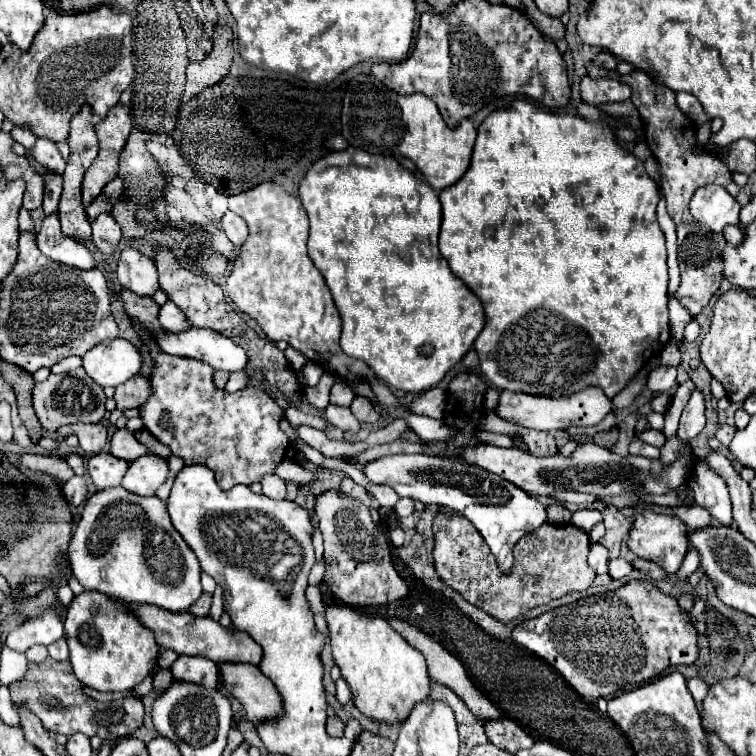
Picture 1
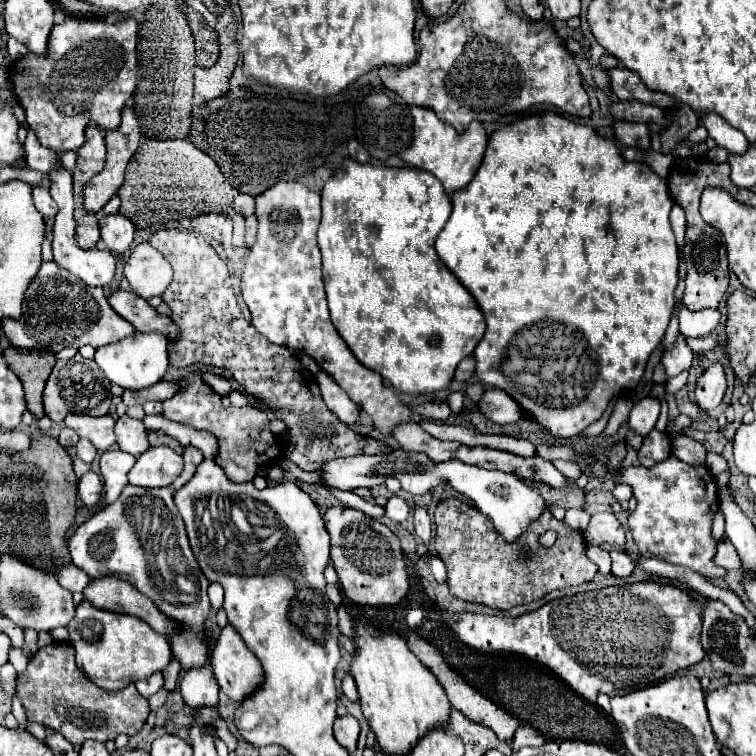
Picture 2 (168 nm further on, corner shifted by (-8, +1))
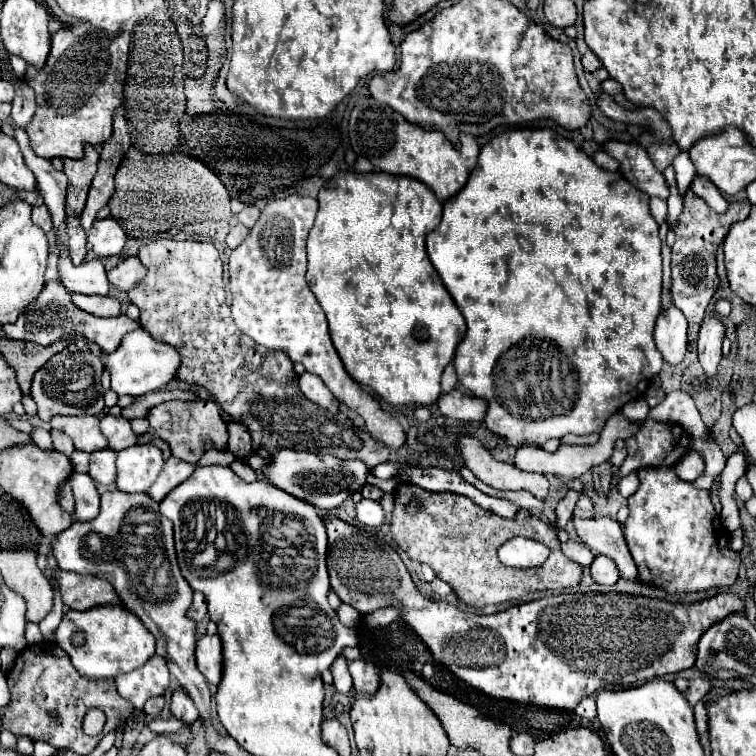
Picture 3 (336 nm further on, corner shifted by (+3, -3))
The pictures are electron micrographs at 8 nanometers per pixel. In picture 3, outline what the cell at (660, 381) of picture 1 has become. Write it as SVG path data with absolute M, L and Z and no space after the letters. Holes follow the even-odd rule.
M673 305L661 311L655 323L655 343L663 353L665 363L677 365L683 361L687 351L687 321L685 315Z

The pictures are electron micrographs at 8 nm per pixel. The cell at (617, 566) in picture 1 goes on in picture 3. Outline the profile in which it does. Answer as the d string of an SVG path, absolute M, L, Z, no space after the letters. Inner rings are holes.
M595 555L593 563L589 567L589 575L595 583L601 583L601 585L613 585L619 579L619 571L617 571L615 563L605 555Z

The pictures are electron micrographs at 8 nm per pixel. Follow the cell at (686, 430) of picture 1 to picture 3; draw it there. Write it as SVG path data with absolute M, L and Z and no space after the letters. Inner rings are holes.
M717 315L703 317L699 339L697 339L697 355L699 355L699 363L705 369L707 379L711 379L711 375L717 371L717 365L721 361L721 343L725 331L727 327Z

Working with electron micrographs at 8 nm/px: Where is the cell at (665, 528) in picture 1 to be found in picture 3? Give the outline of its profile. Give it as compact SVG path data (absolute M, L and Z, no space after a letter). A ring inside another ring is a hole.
M673 469L637 471L641 485L629 497L629 519L623 525L625 541L639 569L637 581L667 593L693 593L731 587L739 577L741 551L729 549L725 533L725 555L721 553L721 521L709 491L681 481Z

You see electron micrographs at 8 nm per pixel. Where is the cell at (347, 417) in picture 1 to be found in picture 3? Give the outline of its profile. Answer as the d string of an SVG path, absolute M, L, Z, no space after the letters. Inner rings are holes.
M305 371L305 373L299 377L299 389L303 391L303 395L305 395L309 401L317 403L319 407L323 407L323 409L327 409L327 411L333 411L333 413L339 411L339 401L337 401L335 395L327 389L327 385L323 383L323 379L319 379L317 375Z

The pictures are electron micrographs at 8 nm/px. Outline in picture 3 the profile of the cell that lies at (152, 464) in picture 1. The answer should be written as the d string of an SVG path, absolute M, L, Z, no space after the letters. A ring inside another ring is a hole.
M133 445L117 453L117 489L125 493L145 493L161 473L165 459L161 451L147 445Z

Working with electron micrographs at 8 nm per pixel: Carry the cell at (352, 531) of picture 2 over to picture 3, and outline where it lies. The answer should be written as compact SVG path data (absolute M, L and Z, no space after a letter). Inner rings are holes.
M325 517L325 527L329 535L327 569L331 577L331 589L337 593L337 597L359 613L397 607L401 611L399 621L403 621L421 637L437 663L445 665L465 685L493 699L573 711L583 697L593 695L599 689L613 691L637 687L645 681L651 681L653 677L693 667L697 657L697 643L701 635L715 623L713 619L725 619L745 611L745 601L733 593L719 593L711 599L691 605L623 593L575 593L549 595L493 615L475 615L463 611L457 605L423 597L399 553L383 539L377 539L375 535L369 535L337 517Z

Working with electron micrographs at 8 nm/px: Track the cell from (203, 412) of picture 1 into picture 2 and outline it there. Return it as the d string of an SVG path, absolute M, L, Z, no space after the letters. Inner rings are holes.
M190 371L188 375L178 379L178 393L164 401L164 417L176 423L190 425L198 431L208 431L218 439L218 453L214 461L224 469L230 481L234 483L246 483L252 481L258 469L270 467L274 463L280 463L284 457L282 445L278 437L270 429L270 419L264 411L260 415L246 415L246 413L228 413L228 409L222 407L222 397L202 379L202 371Z

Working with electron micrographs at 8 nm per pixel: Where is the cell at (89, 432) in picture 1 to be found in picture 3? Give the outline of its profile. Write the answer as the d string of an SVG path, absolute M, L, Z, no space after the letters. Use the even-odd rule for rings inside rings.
M57 415L51 419L51 427L67 433L73 439L75 449L79 451L99 451L107 447L107 439L99 431L99 417L85 416L63 416Z

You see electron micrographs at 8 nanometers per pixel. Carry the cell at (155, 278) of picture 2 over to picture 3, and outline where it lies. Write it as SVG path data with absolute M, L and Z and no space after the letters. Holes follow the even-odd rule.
M127 257L117 267L107 271L107 277L113 287L117 287L121 291L129 291L129 287L137 285L137 281L141 281L145 277L145 267L141 265L141 261L137 257Z

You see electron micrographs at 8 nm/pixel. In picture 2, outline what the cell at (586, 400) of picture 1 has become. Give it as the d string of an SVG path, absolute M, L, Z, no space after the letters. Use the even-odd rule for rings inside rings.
M488 389L478 403L478 409L494 423L506 425L506 423L518 423L528 419L526 411L516 403L506 391L500 389Z

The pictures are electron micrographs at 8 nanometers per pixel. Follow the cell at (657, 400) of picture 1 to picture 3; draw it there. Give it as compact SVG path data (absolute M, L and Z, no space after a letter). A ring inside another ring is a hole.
M639 397L639 399L631 401L631 403L627 403L627 405L621 409L621 413L623 413L627 419L639 423L639 421L645 421L645 419L647 419L649 405L647 405L647 401L645 401L643 397Z

